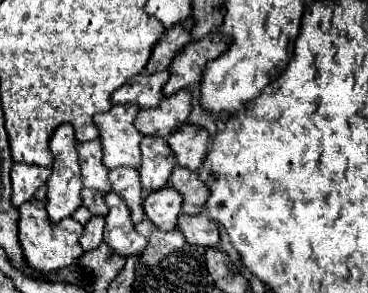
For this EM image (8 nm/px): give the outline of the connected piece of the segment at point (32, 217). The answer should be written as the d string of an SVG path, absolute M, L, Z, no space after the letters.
M32 199L30 203L24 203L20 209L20 243L24 249L24 259L26 263L40 271L40 273L54 273L58 269L70 267L78 261L78 257L84 253L78 239L84 231L84 225L80 225L78 221L74 221L72 217L62 219L60 223L50 223L48 221L48 213L44 209L44 199Z

